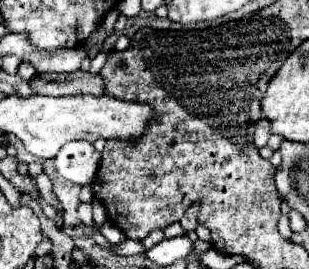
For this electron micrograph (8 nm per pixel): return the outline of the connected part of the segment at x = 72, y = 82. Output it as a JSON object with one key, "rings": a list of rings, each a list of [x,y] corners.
{"rings":[[[81,69],[77,73],[37,73],[29,81],[29,85],[37,95],[53,95],[53,97],[77,93],[103,95],[101,77]]]}

